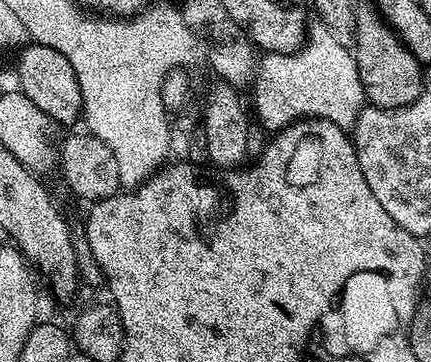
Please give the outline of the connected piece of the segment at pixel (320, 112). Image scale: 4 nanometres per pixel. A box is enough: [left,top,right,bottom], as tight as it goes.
[253,22,365,134]

